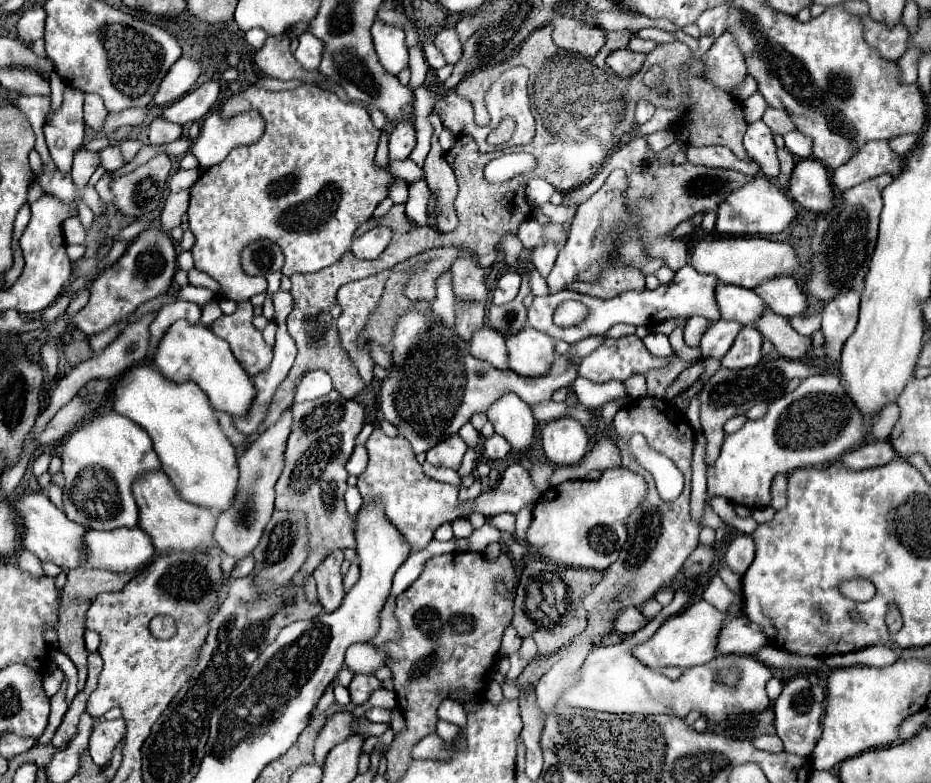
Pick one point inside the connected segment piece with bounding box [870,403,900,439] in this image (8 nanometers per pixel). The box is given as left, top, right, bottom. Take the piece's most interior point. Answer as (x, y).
(883, 425)

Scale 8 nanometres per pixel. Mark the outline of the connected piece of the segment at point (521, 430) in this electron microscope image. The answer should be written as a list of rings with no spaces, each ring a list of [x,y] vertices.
[[[506,393],[486,411],[496,433],[506,437],[514,451],[528,451],[534,445],[534,415],[530,407],[514,393]]]

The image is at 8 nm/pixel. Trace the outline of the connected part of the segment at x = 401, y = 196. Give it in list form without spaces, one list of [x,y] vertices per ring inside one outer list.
[[[398,181],[398,183],[394,183],[394,185],[390,187],[390,199],[392,199],[394,203],[398,203],[398,205],[402,205],[402,203],[408,201],[408,187],[406,187],[404,181]]]

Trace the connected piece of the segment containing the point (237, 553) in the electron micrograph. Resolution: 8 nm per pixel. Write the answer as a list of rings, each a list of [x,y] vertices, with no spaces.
[[[290,407],[286,413],[282,413],[282,417],[270,429],[266,429],[254,443],[250,443],[246,453],[238,459],[240,481],[238,481],[238,493],[234,497],[234,505],[228,511],[220,513],[216,529],[214,529],[214,541],[220,545],[220,549],[226,555],[236,557],[238,561],[250,555],[250,551],[258,545],[264,527],[272,517],[274,483],[278,481],[284,469],[284,451],[286,451],[286,441],[290,437],[288,433],[292,429],[292,423],[294,419],[292,419],[292,407]]]

